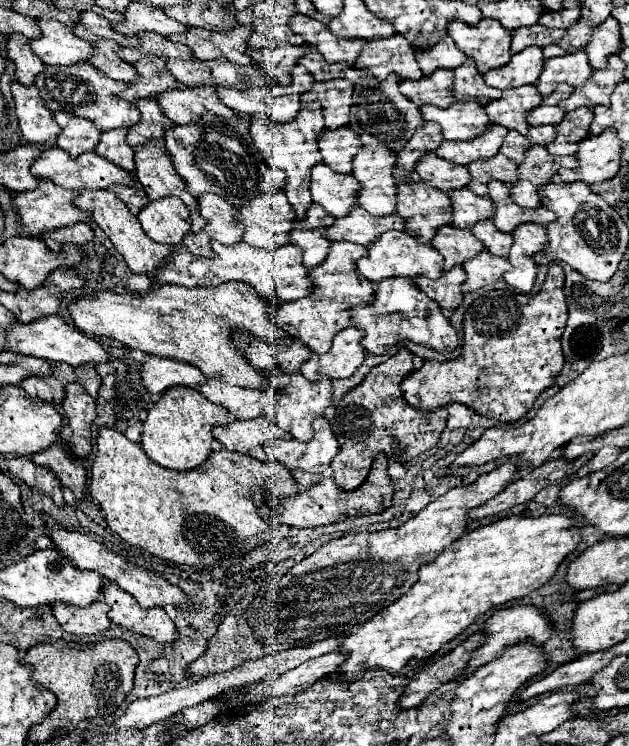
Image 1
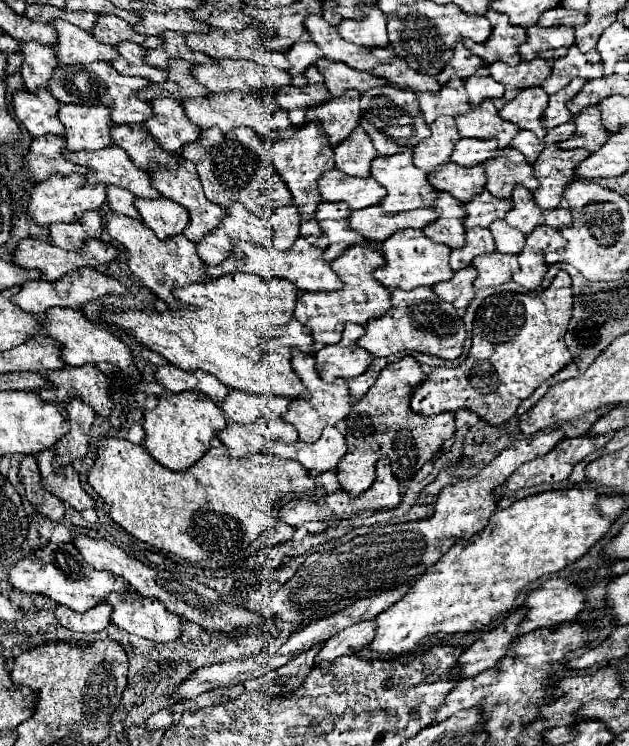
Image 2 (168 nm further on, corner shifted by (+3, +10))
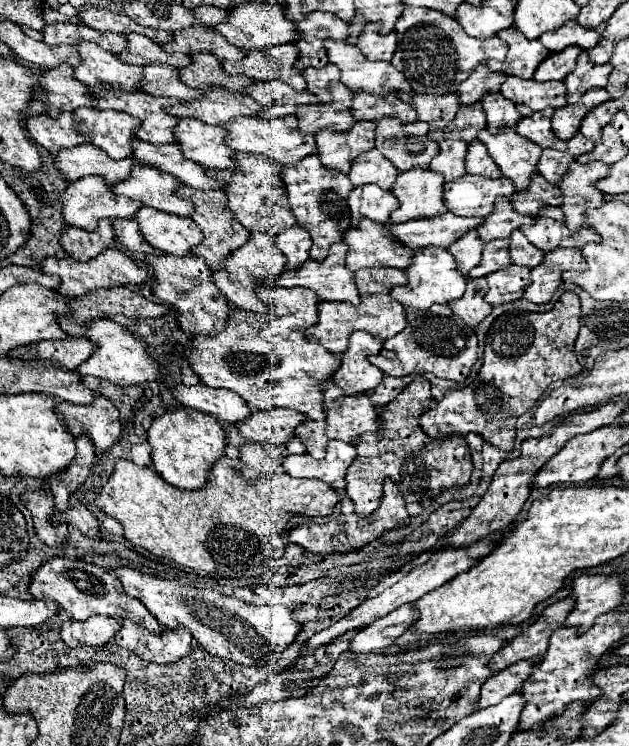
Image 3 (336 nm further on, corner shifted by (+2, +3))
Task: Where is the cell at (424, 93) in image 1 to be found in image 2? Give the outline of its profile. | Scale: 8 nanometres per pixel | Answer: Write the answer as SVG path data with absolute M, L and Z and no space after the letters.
M459 78L449 80L439 94L419 92L417 100L427 124L431 124L437 116L461 116L471 108L469 96L465 94L465 86Z

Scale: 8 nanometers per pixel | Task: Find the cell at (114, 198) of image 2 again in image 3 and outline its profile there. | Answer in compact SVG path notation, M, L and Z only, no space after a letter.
M134 217L130 219L112 219L112 227L116 231L116 239L128 249L128 251L134 251L134 253L140 253L140 255L160 255L162 251L154 249L140 233L140 227L138 227L138 221Z

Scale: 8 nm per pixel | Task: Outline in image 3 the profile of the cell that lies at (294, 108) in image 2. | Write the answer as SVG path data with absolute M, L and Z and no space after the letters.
M334 82L329 87L332 101L330 103L312 103L312 105L300 105L296 119L298 119L298 131L302 133L316 133L320 129L334 129L334 131L346 131L350 123L354 123L354 117L350 115L350 89L342 83Z

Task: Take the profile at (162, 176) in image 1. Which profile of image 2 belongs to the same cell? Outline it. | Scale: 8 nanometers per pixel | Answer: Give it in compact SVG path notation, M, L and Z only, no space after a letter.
M181 158L179 166L177 166L175 170L165 170L165 168L151 170L151 178L153 178L153 188L155 188L161 196L165 196L165 198L169 198L169 200L181 204L183 208L187 208L187 212L189 212L189 216L191 216L191 222L189 222L189 226L187 226L185 232L183 232L183 234L187 236L187 240L191 240L191 242L195 242L195 244L201 242L201 240L205 238L205 234L209 234L211 228L215 228L215 226L225 218L227 212L225 212L221 206L217 206L217 204L213 204L213 202L209 202L209 200L205 198L197 172L195 172L195 174L189 172L189 168L187 168L187 164L185 164L183 158Z

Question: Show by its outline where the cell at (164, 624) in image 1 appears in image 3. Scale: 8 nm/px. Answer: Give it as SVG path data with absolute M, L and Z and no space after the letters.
M130 619L122 621L114 641L134 651L138 657L154 663L172 663L192 651L192 635L186 631L186 627L164 629L156 635Z

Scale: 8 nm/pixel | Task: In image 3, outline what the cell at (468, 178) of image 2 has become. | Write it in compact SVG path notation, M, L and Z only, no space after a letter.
M464 175L462 179L444 183L444 203L448 211L458 217L486 217L490 215L490 211L494 211L494 203L498 197L506 197L512 193L514 193L514 185L506 177L490 179L490 177L480 177L480 175Z

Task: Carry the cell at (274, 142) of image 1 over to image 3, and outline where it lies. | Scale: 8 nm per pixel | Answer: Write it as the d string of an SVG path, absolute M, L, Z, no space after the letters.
M306 155L296 165L282 169L282 181L286 185L286 195L298 225L304 225L304 229L308 229L312 237L310 257L312 259L326 257L330 245L342 241L342 231L350 227L350 217L346 211L346 195L350 193L352 183L348 175L336 169L322 167L318 155Z

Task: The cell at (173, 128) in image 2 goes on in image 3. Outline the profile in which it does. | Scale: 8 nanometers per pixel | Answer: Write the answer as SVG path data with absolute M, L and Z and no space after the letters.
M182 117L174 127L176 143L182 149L186 159L200 163L202 167L210 169L226 169L232 163L232 149L224 143L222 127L202 123L200 119Z

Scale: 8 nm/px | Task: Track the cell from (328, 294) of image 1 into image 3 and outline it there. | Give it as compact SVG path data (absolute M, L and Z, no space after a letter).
M390 267L358 269L354 273L354 283L360 293L360 305L320 301L318 303L318 323L306 329L308 339L318 341L322 347L326 347L334 355L342 353L348 347L348 337L352 331L366 331L378 341L384 341L390 335L396 335L396 331L402 331L402 327L406 325L404 307L400 303L394 303L394 299L390 299L390 287L406 283L404 271L390 269Z

